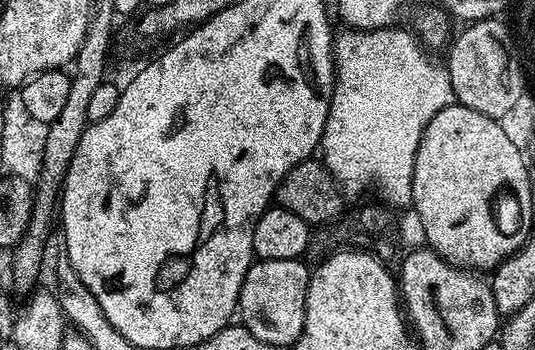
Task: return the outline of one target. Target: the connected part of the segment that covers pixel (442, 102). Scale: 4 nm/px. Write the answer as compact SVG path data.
M349 27L341 28L335 34L334 44L332 46L332 56L336 59L336 86L332 92L332 102L330 103L330 111L326 119L326 127L324 134L320 140L319 152L324 153L322 156L322 164L332 172L332 178L335 179L337 185L345 194L360 193L363 189L368 189L373 185L386 200L392 205L405 205L405 207L412 204L412 176L414 175L414 159L416 152L420 146L422 135L426 131L426 127L430 123L430 119L434 119L434 115L438 115L438 111L442 111L446 107L457 104L456 96L454 95L454 87L450 87L450 75L447 68L443 64L440 65L436 61L431 61L424 52L425 46L411 32L408 33L399 27L389 27L382 29L354 29Z

